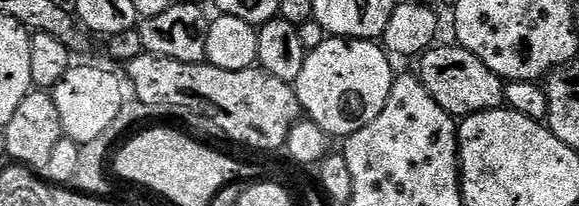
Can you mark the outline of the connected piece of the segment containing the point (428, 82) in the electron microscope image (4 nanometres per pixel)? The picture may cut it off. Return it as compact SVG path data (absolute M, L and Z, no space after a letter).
M433 45L419 56L420 71L418 78L422 85L446 109L446 113L453 117L463 117L466 115L477 115L483 111L495 111L505 106L504 89L505 80L487 67L474 53L459 45L452 47L440 47Z

